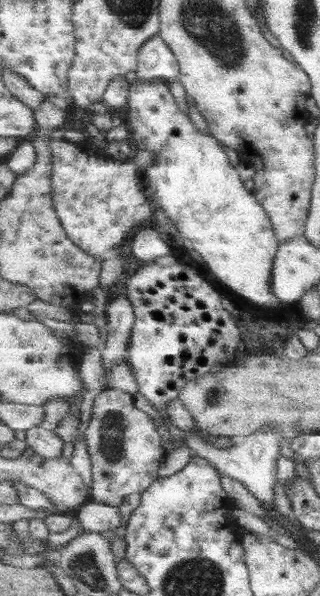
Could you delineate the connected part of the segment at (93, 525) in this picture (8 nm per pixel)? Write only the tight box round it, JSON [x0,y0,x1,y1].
[76,500,123,533]

